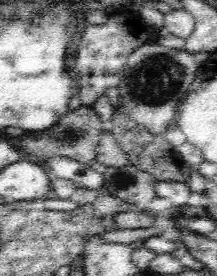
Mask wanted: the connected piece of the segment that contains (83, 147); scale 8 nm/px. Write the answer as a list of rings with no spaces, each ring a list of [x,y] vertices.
[[[82,105],[75,111],[66,113],[60,122],[50,130],[36,133],[31,137],[24,136],[20,146],[22,146],[22,150],[26,150],[28,155],[38,158],[39,161],[42,161],[43,157],[48,154],[57,154],[58,157],[68,156],[79,163],[90,166],[95,162],[100,134],[104,130],[105,125],[96,115],[96,111],[92,107]]]

